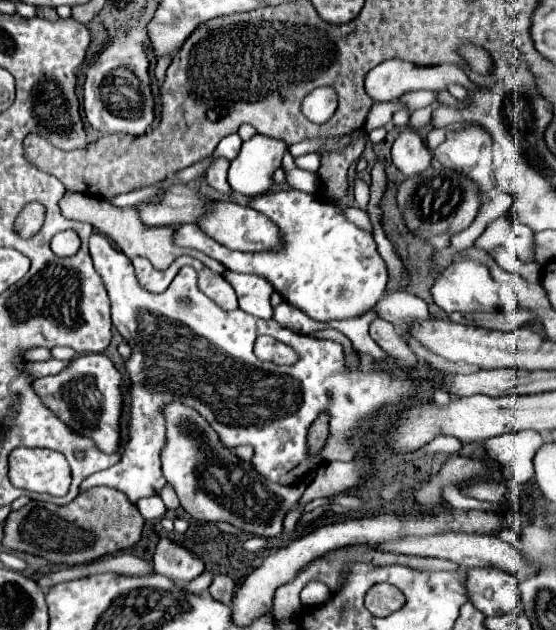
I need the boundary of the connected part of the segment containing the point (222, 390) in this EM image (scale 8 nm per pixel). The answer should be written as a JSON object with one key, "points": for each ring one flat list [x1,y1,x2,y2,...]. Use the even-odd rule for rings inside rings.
{"points":[[94,232,90,236,90,254,94,260,94,268,102,276,110,302,112,302,112,322,132,348,132,356,130,360,126,360,126,370,132,380,132,388,130,388,132,402,130,402,130,420,128,420,128,442,122,446,122,460,116,466,96,472,90,478,86,478,80,486,82,490,92,488,92,486,110,486,124,492,132,504,136,504,144,496,160,494,160,490,166,486,166,478,162,476,162,470,160,470,160,450,166,440,164,418,160,414,160,408,172,400,180,400,182,404,188,404,194,410,198,410,200,416,204,416,208,424,218,432,226,448,236,448,244,444,252,446,254,448,252,466,258,470,258,474,262,474,270,482,280,482,280,484,290,486,298,482,300,478,304,478,314,466,322,462,352,460,358,446,362,444,362,438,356,432,362,418,378,412,382,406,400,404,404,398,424,396,426,390,434,388,434,384,426,380,412,382,408,378,396,378,392,374,386,374,374,364,370,356,360,356,360,366,356,370,350,370,344,364,342,346,334,340,320,340,320,338,296,334,288,328,282,328,274,320,262,320,262,318,250,316,242,312,240,308,232,312,222,310,198,288,196,284,198,276,194,268,190,266,182,268,162,294,152,294,152,292,146,292,138,284,132,262,128,260,124,252,116,252,110,238,102,236,100,232],[180,298,190,298,190,304,182,306],[262,334,268,334,276,340,286,340,286,344,290,344,300,354,300,360,292,366,276,366,272,362,258,360,252,348,254,348,254,340],[324,410,330,414,330,438,328,438,326,448,316,458,310,458,306,454,306,434,308,434,310,424]]}

